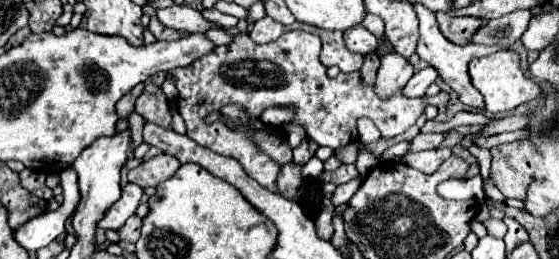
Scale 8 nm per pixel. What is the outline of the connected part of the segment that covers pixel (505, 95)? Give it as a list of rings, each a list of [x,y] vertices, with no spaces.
[[[501,49],[493,55],[487,55],[483,59],[475,59],[469,63],[469,75],[471,75],[471,83],[473,87],[485,97],[485,105],[487,111],[491,111],[493,115],[499,113],[507,113],[513,111],[519,105],[525,105],[533,99],[537,99],[541,95],[541,87],[539,83],[535,83],[533,79],[529,79],[519,65],[519,55],[511,49]]]

